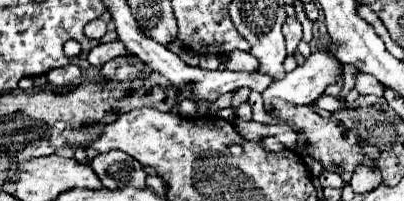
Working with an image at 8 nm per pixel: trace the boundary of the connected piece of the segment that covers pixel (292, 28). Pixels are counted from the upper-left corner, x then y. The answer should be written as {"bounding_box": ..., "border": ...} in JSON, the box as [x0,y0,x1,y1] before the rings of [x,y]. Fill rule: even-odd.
{"bounding_box":[283,17,303,55],"border":[[[287,17],[285,23],[283,23],[283,35],[285,35],[285,41],[287,41],[287,53],[293,55],[297,51],[301,37],[303,37],[301,23],[295,17]]]}

